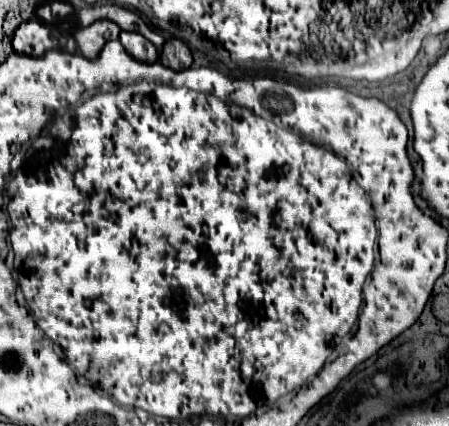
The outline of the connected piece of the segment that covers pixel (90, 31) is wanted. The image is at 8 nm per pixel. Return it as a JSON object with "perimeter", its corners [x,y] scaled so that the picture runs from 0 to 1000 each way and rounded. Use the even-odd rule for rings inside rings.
{"perimeter":[[[220,47],[220,52],[207,52],[203,61],[194,66],[180,66],[167,75],[167,99],[171,99],[171,113],[176,122],[207,141],[220,131],[220,122],[229,117],[229,108],[243,99],[243,94],[261,94],[265,89],[265,75],[269,66],[247,52],[247,47]]]}

